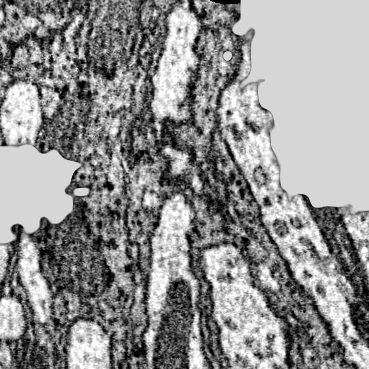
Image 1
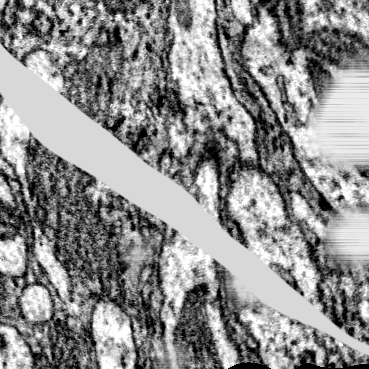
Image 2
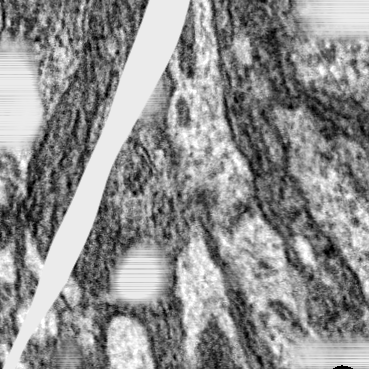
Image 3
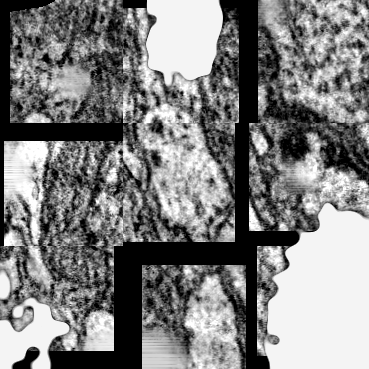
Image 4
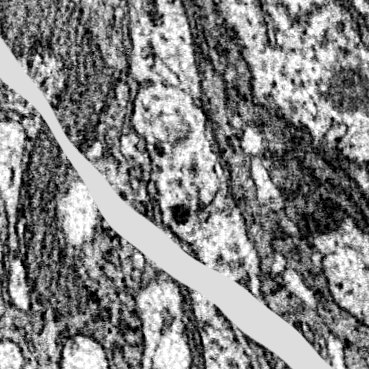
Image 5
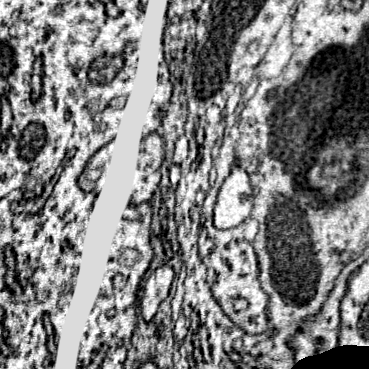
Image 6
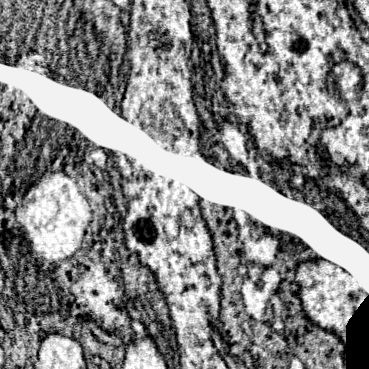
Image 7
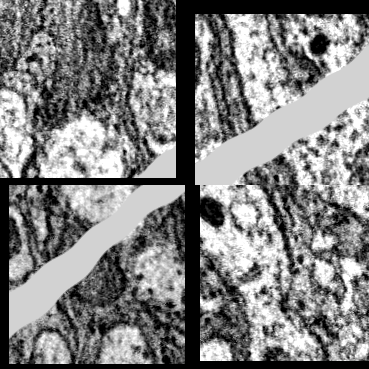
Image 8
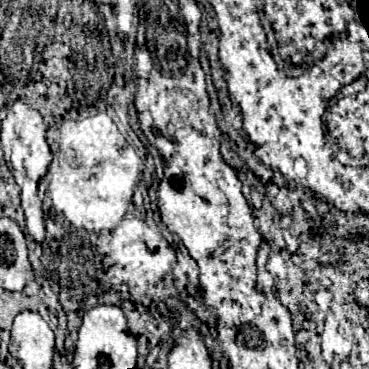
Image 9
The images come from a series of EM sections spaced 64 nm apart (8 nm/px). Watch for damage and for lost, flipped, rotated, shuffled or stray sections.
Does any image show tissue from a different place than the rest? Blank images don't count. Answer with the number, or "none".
6

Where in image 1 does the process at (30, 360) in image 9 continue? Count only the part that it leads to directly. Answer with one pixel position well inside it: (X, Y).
(8, 321)

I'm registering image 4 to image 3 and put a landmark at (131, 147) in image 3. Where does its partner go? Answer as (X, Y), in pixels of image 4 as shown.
(121, 177)

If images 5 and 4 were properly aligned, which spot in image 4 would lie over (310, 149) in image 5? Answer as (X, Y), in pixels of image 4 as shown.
(327, 139)

